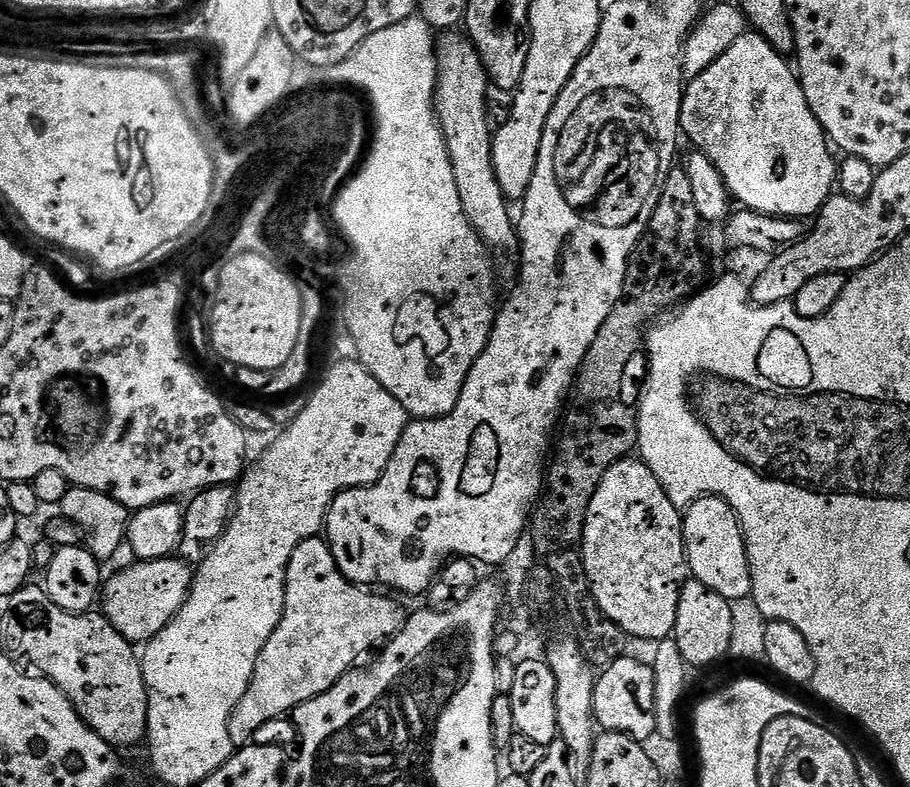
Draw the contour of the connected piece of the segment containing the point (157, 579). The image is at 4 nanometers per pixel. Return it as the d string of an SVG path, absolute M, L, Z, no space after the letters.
M181 558L142 560L107 577L102 588L102 614L134 646L153 640L182 610L192 590L194 568Z

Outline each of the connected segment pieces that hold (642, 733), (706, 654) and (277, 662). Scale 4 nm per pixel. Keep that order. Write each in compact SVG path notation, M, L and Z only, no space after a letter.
M625 654L609 668L603 669L596 677L592 714L595 723L605 732L621 732L641 742L648 742L651 736L655 737L656 679L652 664L643 664L635 660L632 654Z
M690 578L680 591L674 633L674 641L676 640L681 658L696 668L708 668L720 659L725 659L731 650L733 621L730 601L722 598L722 594L714 594L714 590L702 586L702 582Z
M311 536L296 547L294 554L290 554L286 570L284 613L274 634L270 634L266 646L262 646L258 662L254 666L254 674L250 678L250 686L242 702L238 702L238 706L232 712L228 723L233 745L251 745L259 737L256 735L271 720L284 715L287 717L295 712L298 706L302 706L302 702L310 702L310 698L318 698L318 694L330 690L334 682L338 682L346 673L357 667L356 659L359 656L366 655L375 644L383 645L404 629L406 611L404 612L403 606L395 600L397 597L392 594L379 596L376 592L379 591L369 590L346 579L327 539Z

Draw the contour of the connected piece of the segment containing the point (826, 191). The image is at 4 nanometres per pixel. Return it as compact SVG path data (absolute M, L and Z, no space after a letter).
M751 30L745 31L718 62L687 81L680 111L680 131L686 140L688 136L693 149L704 152L710 162L718 166L718 174L722 174L728 193L737 205L767 216L812 218L837 187L838 160L832 157L828 136L818 118L814 118L810 102L806 102L799 75L788 63L766 38Z

